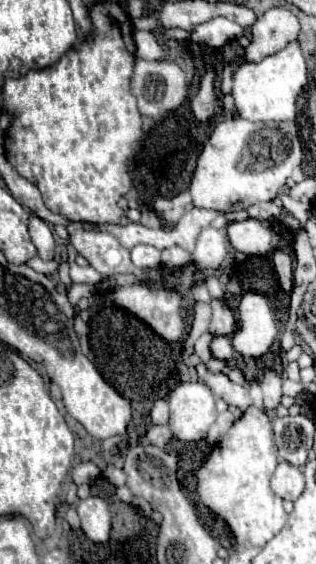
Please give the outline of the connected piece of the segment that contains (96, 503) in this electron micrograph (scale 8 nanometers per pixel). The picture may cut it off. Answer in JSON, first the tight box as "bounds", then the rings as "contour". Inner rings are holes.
{"bounds":[77,496,111,542],"contour":[[[89,496],[79,500],[77,514],[81,518],[81,530],[93,542],[107,542],[111,530],[109,504],[99,496]]]}

